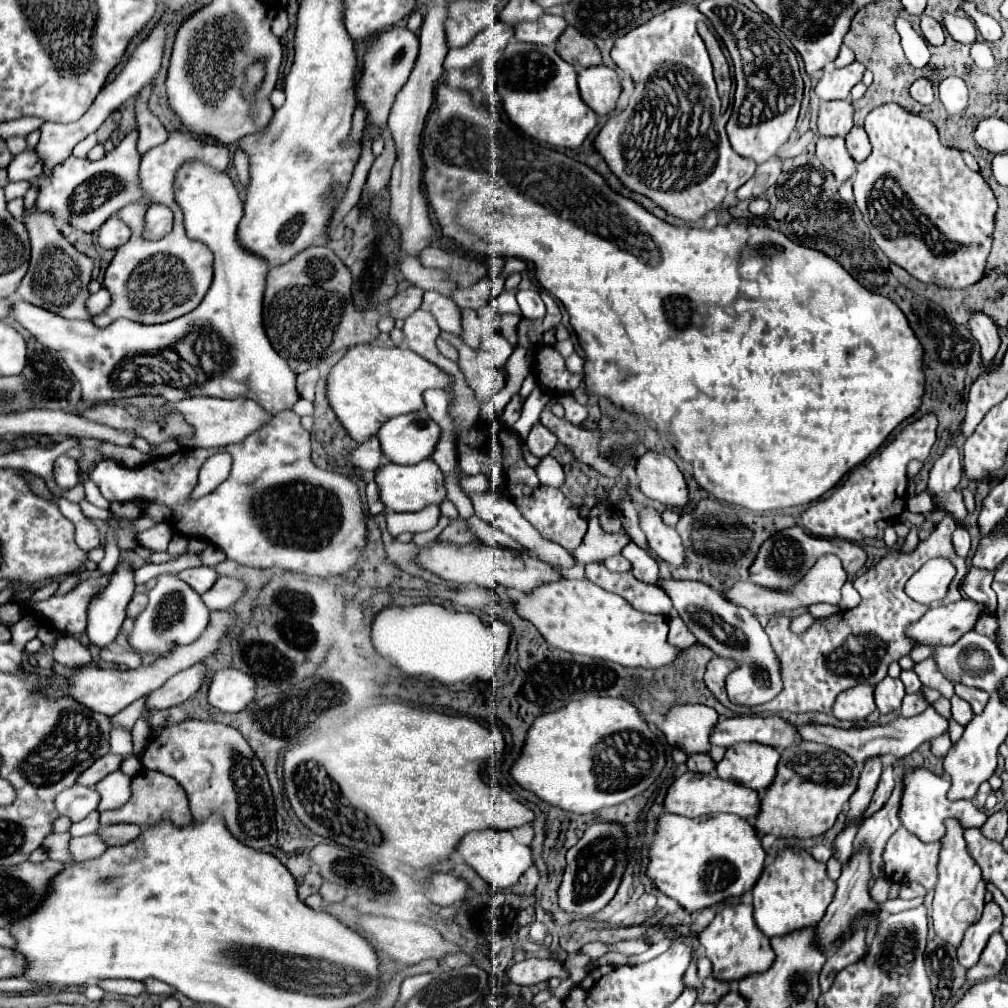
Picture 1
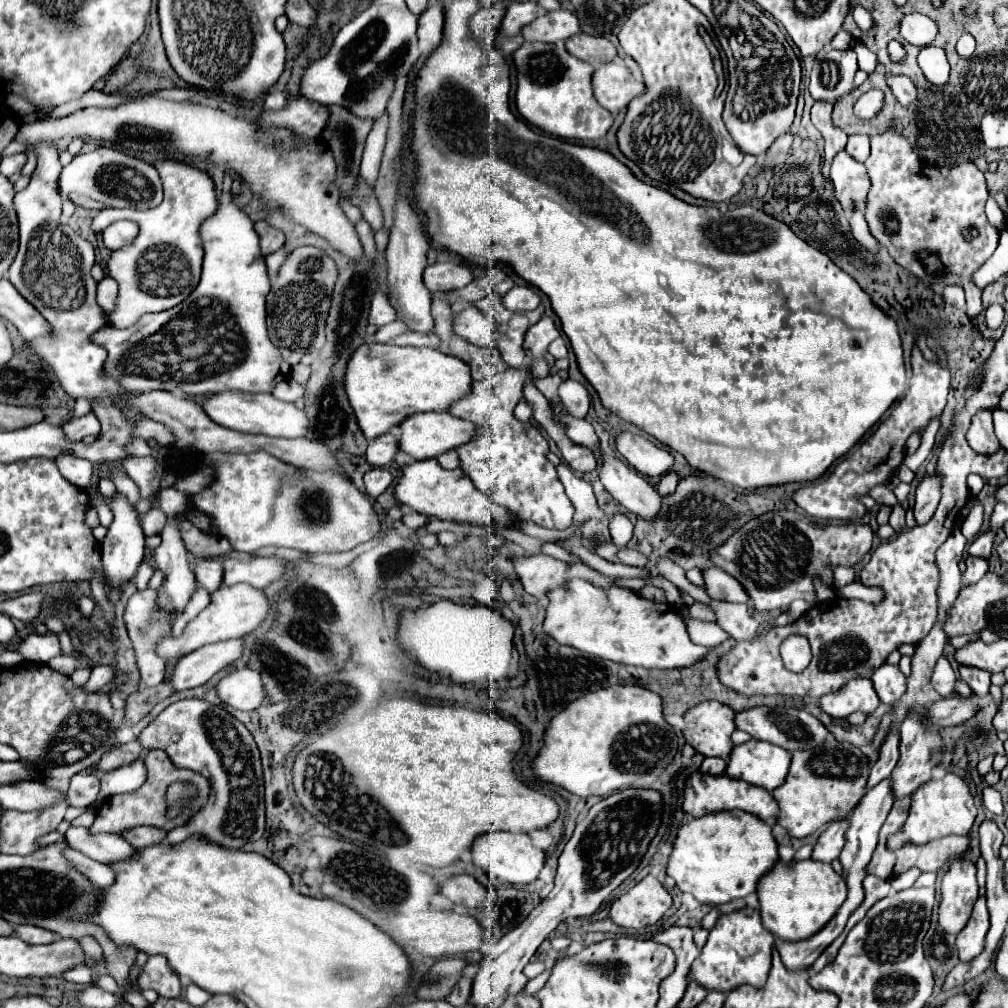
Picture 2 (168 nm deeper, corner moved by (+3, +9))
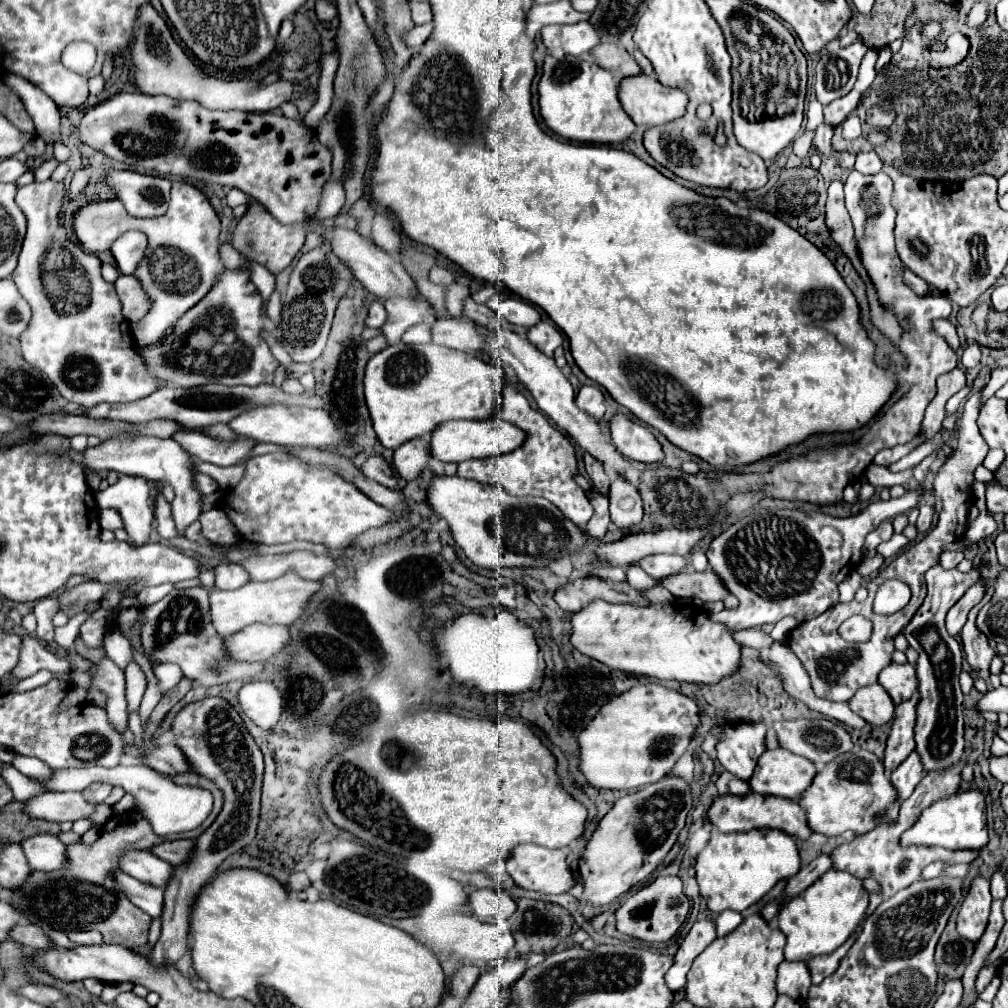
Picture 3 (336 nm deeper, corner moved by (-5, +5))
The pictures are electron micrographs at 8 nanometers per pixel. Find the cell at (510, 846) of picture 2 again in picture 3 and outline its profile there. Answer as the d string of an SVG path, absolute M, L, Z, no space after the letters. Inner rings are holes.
M536 844L514 848L506 870L520 888L542 894L564 894L576 884L564 852Z

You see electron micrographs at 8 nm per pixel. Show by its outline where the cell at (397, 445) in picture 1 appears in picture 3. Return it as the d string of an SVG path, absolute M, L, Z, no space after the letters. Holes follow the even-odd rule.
M500 416L488 420L460 420L460 422L444 422L430 434L432 456L442 462L462 462L470 458L490 458L498 454L508 454L520 448L526 442L528 434L518 426L502 420Z

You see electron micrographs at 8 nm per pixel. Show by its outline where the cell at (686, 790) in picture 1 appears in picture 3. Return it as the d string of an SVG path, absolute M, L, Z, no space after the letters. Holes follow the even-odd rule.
M748 792L746 796L720 796L712 804L708 816L710 816L710 822L720 832L748 832L754 828L778 828L798 840L806 840L812 834L806 822L806 812L798 806L798 802L788 798L758 794L758 792Z

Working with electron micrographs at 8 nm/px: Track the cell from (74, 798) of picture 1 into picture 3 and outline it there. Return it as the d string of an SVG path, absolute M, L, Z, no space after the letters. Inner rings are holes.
M96 782L96 784L90 784L88 788L84 788L84 798L88 800L88 802L94 802L94 804L100 804L100 802L104 802L106 800L106 796L110 794L110 790L112 790L112 786L110 784L104 784L104 782Z

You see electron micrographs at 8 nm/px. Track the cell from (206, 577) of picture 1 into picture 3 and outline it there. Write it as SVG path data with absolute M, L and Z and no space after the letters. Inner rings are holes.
M222 562L216 566L216 588L218 590L236 590L244 586L246 582L250 582L250 576L248 572L244 572L244 568L240 568L240 564Z

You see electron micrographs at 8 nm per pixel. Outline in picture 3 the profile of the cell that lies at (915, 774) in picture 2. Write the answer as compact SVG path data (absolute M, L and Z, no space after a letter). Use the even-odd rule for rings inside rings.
M932 566L926 572L926 586L928 594L918 608L916 616L904 628L904 636L908 644L920 654L916 662L918 674L918 690L920 690L920 704L918 704L918 722L916 722L916 750L922 758L924 770L944 770L964 756L964 714L962 702L964 694L958 684L958 676L962 672L962 650L960 644L946 632L944 618L948 610L966 594L966 590L980 580L978 570L970 570L962 574L958 570L944 570L940 566Z

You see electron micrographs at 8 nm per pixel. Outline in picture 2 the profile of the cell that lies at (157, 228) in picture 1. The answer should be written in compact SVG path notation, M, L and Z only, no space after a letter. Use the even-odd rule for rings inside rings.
M102 146L98 150L74 156L72 162L62 168L58 188L64 198L72 200L76 206L84 210L102 208L150 210L156 208L162 200L162 182L156 168L112 146Z

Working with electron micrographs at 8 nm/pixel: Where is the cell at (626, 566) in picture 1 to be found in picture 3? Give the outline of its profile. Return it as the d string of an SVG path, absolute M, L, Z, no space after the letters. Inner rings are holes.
M658 554L658 556L648 556L646 560L640 560L640 566L646 574L654 578L664 578L676 572L686 572L690 570L690 564L686 562L684 556L670 556L670 554Z

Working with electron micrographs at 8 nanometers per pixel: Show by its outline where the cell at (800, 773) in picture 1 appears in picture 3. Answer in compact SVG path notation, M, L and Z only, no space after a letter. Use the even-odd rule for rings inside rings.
M854 748L852 752L838 756L832 764L826 764L818 770L812 784L798 798L800 808L804 808L808 826L814 832L826 836L838 836L846 830L854 834L872 832L880 824L892 824L898 816L898 792L884 774L882 760L868 752Z

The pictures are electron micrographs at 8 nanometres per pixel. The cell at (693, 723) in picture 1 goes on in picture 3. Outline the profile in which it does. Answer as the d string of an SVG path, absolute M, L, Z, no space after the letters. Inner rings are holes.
M738 722L718 728L722 742L716 746L720 764L740 780L750 780L756 760L766 752L766 724Z

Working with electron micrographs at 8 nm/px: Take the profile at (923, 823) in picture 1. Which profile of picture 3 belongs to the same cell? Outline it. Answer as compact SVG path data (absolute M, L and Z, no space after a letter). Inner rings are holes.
M966 790L954 798L938 800L930 808L922 812L918 822L902 834L902 844L926 844L926 846L940 846L948 850L982 850L988 844L988 826L984 820L986 802L980 790Z

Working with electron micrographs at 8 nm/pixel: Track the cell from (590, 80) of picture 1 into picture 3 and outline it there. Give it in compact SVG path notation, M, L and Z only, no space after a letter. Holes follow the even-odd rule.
M646 74L620 82L620 102L636 126L662 126L684 116L688 96L678 88L662 86Z

